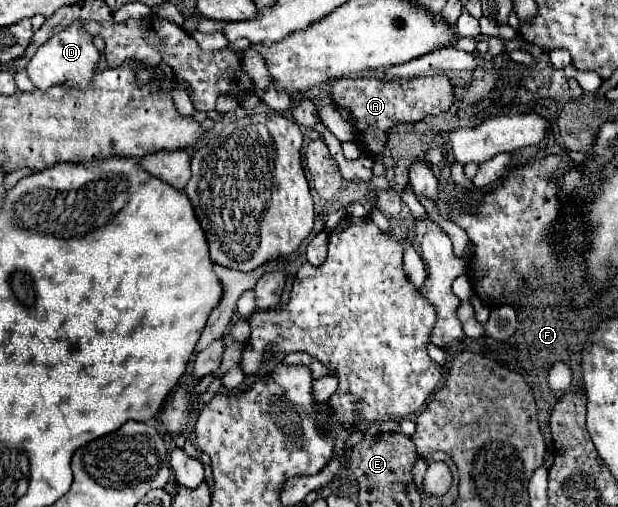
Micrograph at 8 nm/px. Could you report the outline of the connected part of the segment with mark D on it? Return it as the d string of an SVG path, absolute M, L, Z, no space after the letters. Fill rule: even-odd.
M74 22L68 28L64 28L62 32L54 34L48 42L44 42L36 50L36 54L32 56L32 60L26 66L26 72L38 90L48 90L50 86L64 84L64 82L70 82L74 86L86 86L92 80L92 74L96 72L98 60L100 60L100 52L92 44L90 34L86 34L82 30L80 22Z

